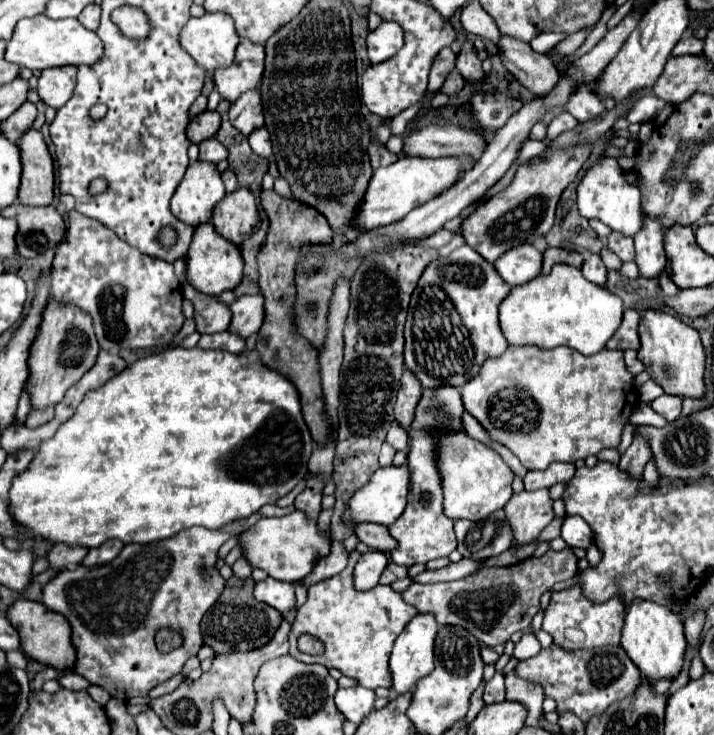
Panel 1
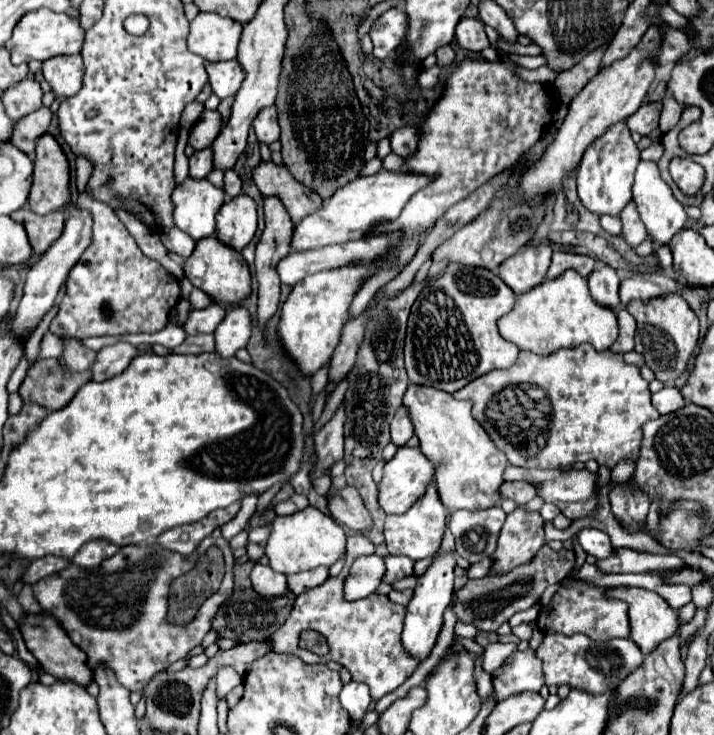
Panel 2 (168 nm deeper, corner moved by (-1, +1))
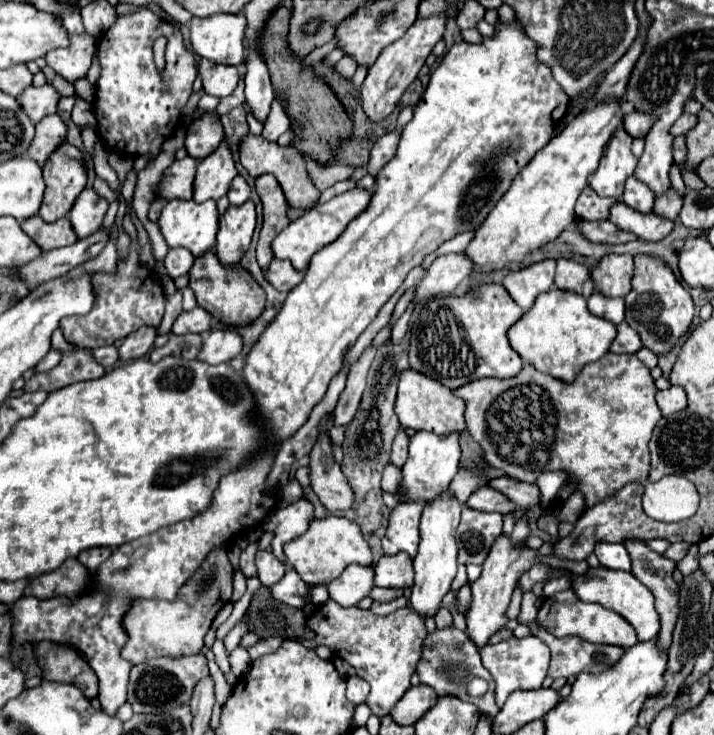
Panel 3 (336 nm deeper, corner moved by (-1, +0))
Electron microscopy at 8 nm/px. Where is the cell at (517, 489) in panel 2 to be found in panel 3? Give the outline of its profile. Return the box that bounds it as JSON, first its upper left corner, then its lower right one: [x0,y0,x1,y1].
[467,486,517,514]

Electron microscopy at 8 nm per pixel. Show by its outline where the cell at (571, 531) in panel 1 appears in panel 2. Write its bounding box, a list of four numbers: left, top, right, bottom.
[579,529,613,559]

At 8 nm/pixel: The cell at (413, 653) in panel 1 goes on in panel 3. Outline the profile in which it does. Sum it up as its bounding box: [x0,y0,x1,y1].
[409,492,461,618]

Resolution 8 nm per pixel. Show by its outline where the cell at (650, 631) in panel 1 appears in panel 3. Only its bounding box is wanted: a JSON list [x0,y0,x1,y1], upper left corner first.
[573,568,661,642]

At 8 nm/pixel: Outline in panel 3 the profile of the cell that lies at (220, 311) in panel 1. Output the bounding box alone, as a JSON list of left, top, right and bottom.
[171,306,211,334]

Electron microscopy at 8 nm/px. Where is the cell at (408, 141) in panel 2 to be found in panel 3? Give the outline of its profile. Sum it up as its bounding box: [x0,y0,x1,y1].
[369,130,399,174]

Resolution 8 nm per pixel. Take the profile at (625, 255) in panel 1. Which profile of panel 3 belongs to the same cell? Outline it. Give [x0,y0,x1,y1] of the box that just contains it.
[623,176,655,212]

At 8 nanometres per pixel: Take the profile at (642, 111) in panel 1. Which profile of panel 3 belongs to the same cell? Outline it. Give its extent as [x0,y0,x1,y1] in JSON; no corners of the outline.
[623,112,657,138]

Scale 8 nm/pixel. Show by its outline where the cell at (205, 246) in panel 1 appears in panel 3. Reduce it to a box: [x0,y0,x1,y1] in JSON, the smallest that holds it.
[189,252,265,326]

